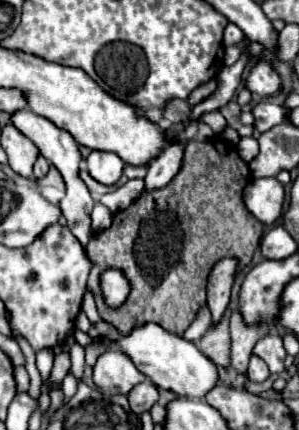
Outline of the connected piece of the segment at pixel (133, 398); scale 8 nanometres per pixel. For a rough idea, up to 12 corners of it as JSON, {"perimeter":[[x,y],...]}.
{"perimeter":[[142,382],[128,392],[134,414],[148,412],[158,402],[158,390]]}

